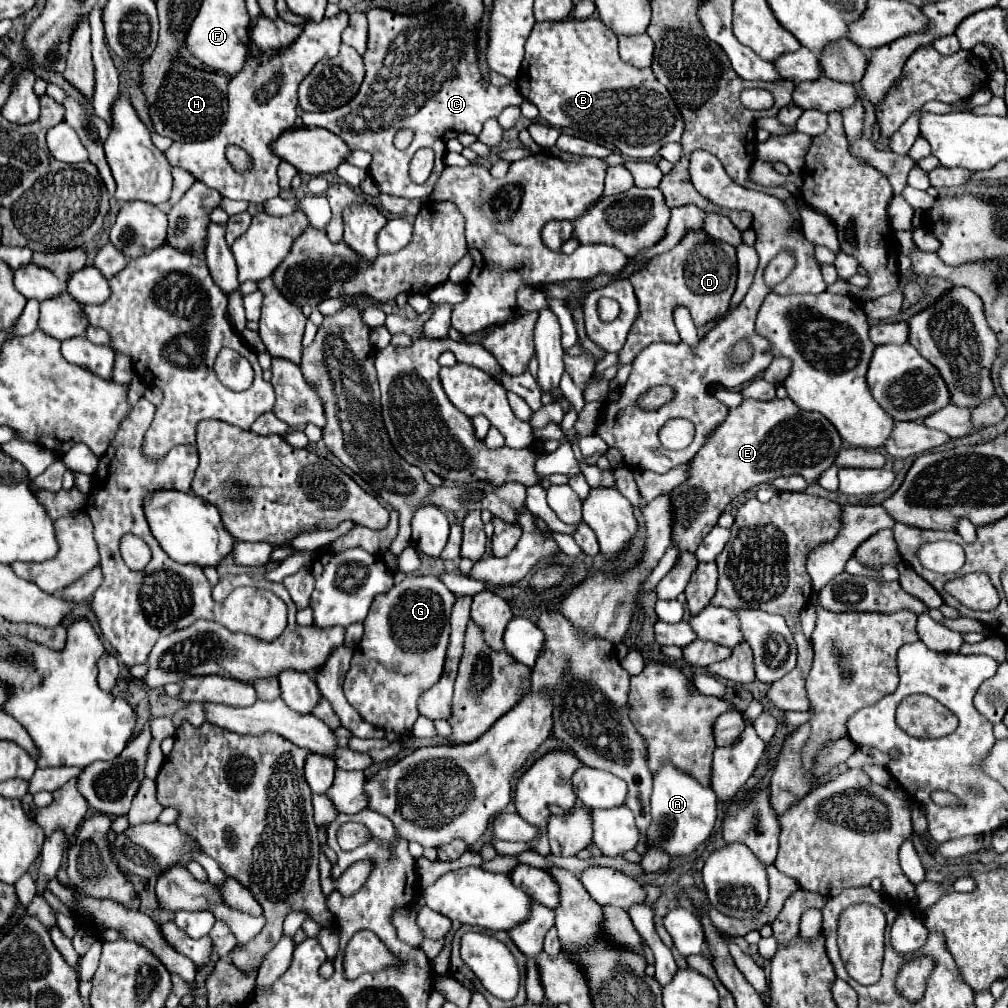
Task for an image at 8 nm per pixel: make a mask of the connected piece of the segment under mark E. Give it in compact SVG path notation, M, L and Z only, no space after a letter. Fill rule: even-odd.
M789 397L771 399L771 401L745 399L739 407L729 409L729 415L725 417L723 425L719 425L719 429L715 429L715 433L707 437L707 445L703 445L703 449L699 449L699 453L689 461L691 471L687 481L663 493L671 497L671 507L673 507L671 541L677 545L679 553L683 551L695 553L703 537L713 529L713 525L717 525L717 519L723 513L723 509L729 505L729 501L737 497L741 491L747 491L755 485L769 483L777 477L789 477L789 475L801 475L809 485L817 483L821 473L835 463L841 443L843 443L841 435L823 415L799 409Z

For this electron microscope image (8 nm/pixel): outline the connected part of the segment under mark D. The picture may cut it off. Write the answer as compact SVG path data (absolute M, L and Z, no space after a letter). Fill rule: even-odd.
M693 229L687 231L685 237L671 251L651 259L641 271L633 273L629 281L635 287L635 297L639 303L637 319L627 335L623 349L619 351L617 365L607 368L588 382L583 390L585 402L602 402L610 391L609 377L614 378L621 365L633 363L633 357L637 357L637 353L641 353L647 345L681 341L673 321L673 311L677 307L687 307L697 327L703 327L727 313L737 283L735 247L725 245L723 241L713 241L713 237L703 229Z

